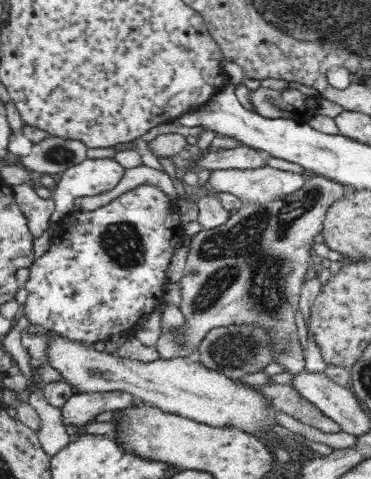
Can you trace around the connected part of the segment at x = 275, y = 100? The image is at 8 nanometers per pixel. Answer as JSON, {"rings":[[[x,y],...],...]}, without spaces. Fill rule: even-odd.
{"rings":[[[261,87],[250,91],[251,101],[262,117],[286,118],[300,123],[309,122],[316,115],[317,100],[291,88],[277,91]]]}

